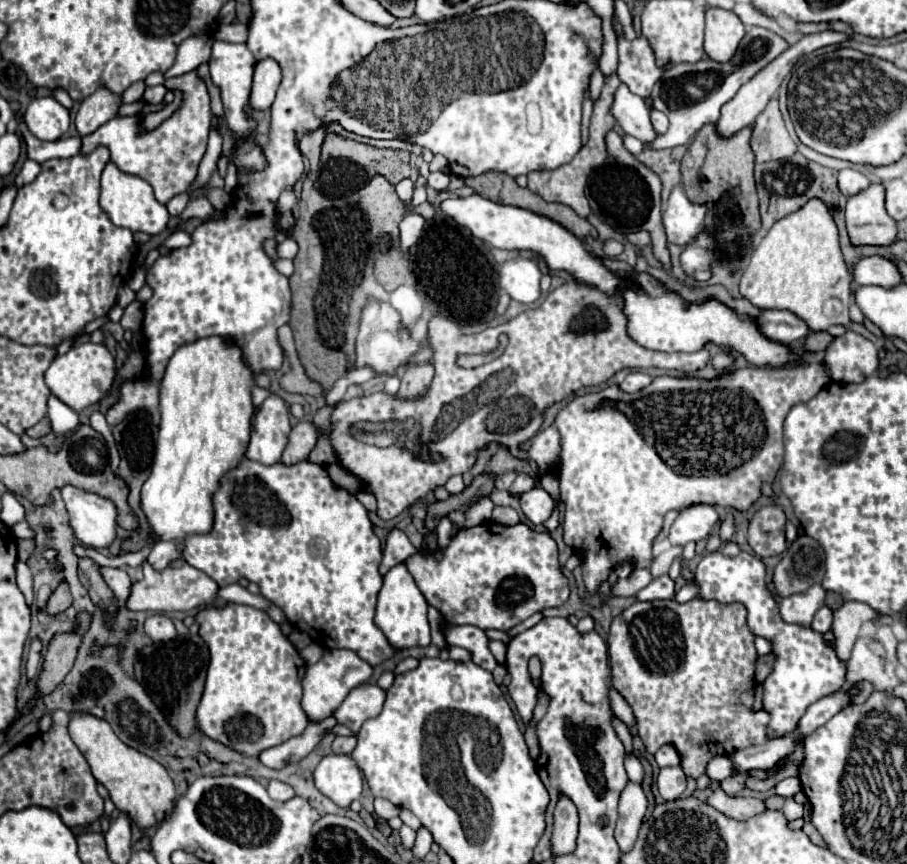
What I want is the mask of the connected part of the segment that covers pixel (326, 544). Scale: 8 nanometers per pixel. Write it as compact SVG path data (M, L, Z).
M243 459L241 465L237 469L231 469L223 475L221 479L221 487L219 491L215 493L213 497L213 507L215 507L215 525L213 525L213 531L207 533L207 535L191 535L187 537L185 541L185 551L183 551L183 557L189 565L201 569L203 573L207 573L213 581L217 581L219 587L225 587L225 585L231 585L231 583L237 583L239 577L245 577L253 583L259 585L261 589L261 595L265 599L269 599L271 603L275 603L279 609L283 609L283 613L287 615L289 623L301 631L305 631L317 645L321 647L329 647L329 649L351 649L355 651L361 659L365 659L369 665L379 665L383 663L385 659L393 657L395 655L395 649L389 645L389 641L385 639L383 631L375 625L373 617L375 617L375 601L377 601L377 593L383 585L383 577L379 575L377 567L381 563L381 541L377 539L377 535L373 533L373 525L369 521L369 515L367 515L367 509L347 491L335 487L327 475L327 471L321 467L321 465L315 465L315 463L309 463L309 461L301 461L297 465L283 465L283 463L277 463L277 465L261 465L257 461L251 461L251 459Z

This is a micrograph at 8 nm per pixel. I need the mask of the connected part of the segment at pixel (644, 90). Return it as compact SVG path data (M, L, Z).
M613 15L613 30L617 36L619 62L617 75L619 79L635 95L649 97L655 81L659 81L659 77L671 65L663 65L663 69L659 69L659 65L655 61L655 53L651 49L651 43L647 41L647 37L641 35L641 37L637 37L633 41L627 41L615 15Z

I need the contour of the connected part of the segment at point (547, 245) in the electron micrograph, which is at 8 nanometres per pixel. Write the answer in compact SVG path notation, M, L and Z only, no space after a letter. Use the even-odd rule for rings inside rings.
M471 195L471 197L455 197L455 199L447 199L441 203L441 209L453 217L457 223L461 223L463 227L467 227L475 237L479 237L481 241L489 243L491 247L499 247L499 249L529 249L535 251L539 255L545 257L549 269L559 271L565 269L569 273L573 273L573 277L579 283L587 283L593 285L605 293L615 293L617 285L623 281L619 275L613 275L609 269L605 269L601 265L601 261L591 255L585 245L573 235L569 233L565 227L561 227L559 223L541 217L537 213L531 213L527 209L519 209L519 207L509 207L509 205L501 205L501 203L493 203L481 195Z

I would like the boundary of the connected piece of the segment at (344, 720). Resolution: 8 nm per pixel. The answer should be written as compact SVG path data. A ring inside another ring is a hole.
M365 683L355 687L333 715L341 725L347 725L353 733L357 733L367 719L377 717L381 713L383 703L385 689L381 689L379 685Z

